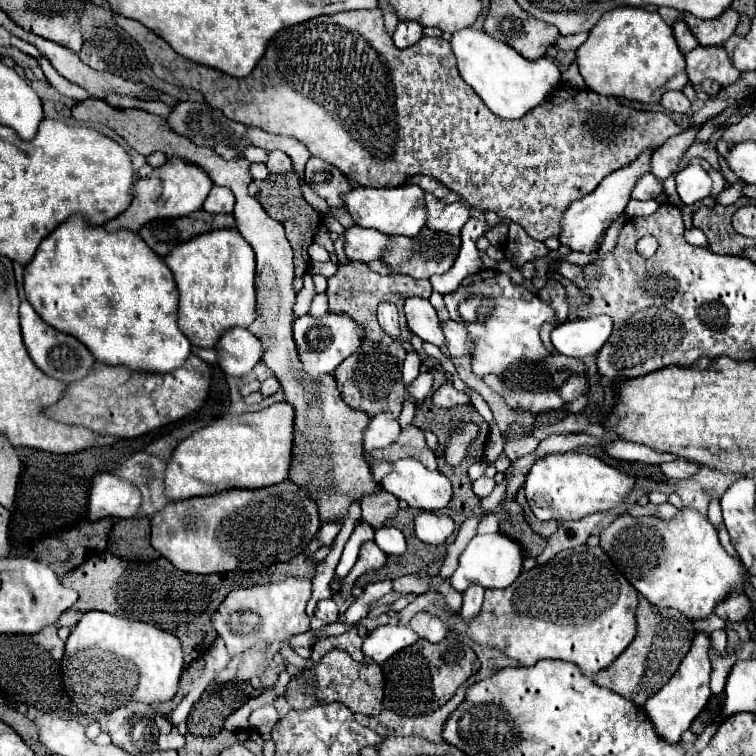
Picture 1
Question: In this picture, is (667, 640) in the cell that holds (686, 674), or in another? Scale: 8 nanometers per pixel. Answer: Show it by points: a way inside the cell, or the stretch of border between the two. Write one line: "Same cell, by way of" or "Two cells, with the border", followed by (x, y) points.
Two cells, with the border (642, 708), (646, 700), (656, 694), (676, 673), (680, 662), (690, 651), (692, 642), (698, 632)

